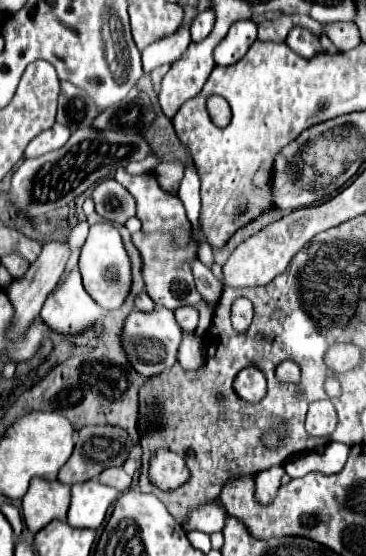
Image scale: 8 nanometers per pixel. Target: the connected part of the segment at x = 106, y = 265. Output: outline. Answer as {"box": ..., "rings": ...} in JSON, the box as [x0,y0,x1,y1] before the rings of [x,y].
{"box":[80,221,130,309],"rings":[[[108,221],[90,225],[90,235],[80,253],[80,273],[86,293],[104,309],[118,309],[130,291],[130,259],[122,245],[122,237]]]}

